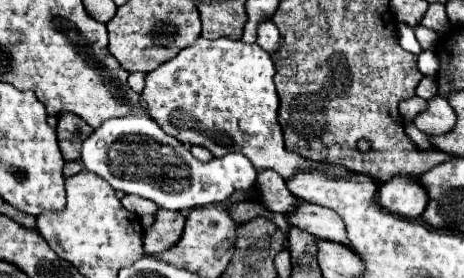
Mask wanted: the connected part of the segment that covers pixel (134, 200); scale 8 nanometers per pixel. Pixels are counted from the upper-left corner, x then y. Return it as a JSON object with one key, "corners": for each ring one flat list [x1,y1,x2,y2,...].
{"corners":[[124,195,122,197,122,205,126,209,130,209,132,213,138,213,138,215,146,215,146,213,154,215,158,211,158,205,156,203,148,201,148,199,142,199,138,195]]}

